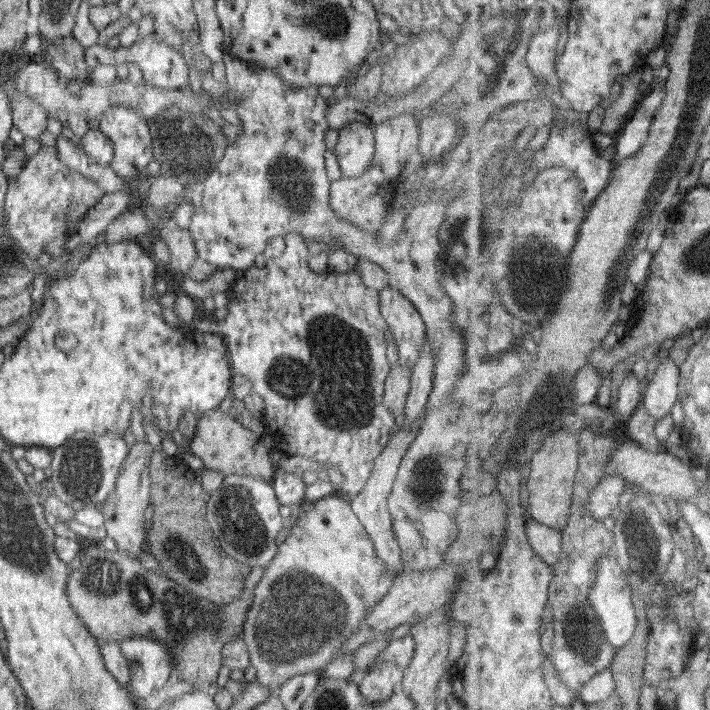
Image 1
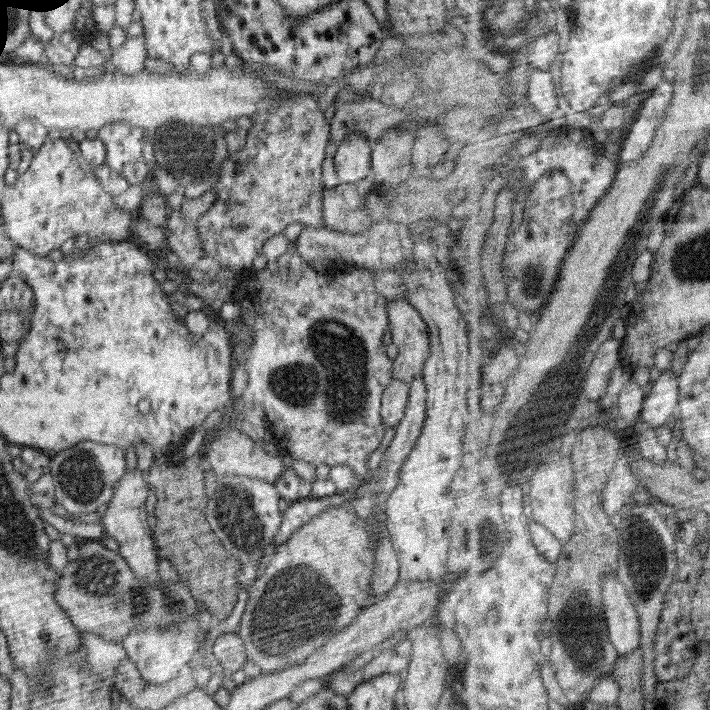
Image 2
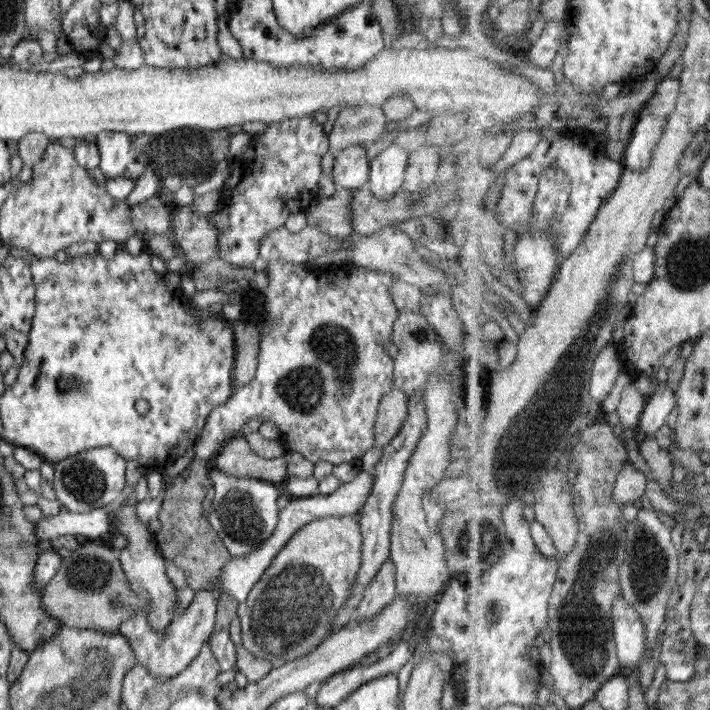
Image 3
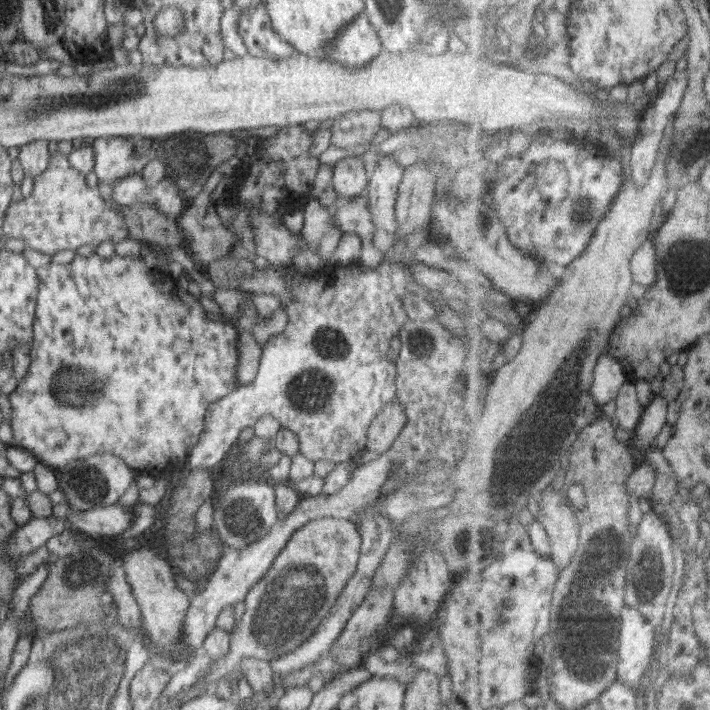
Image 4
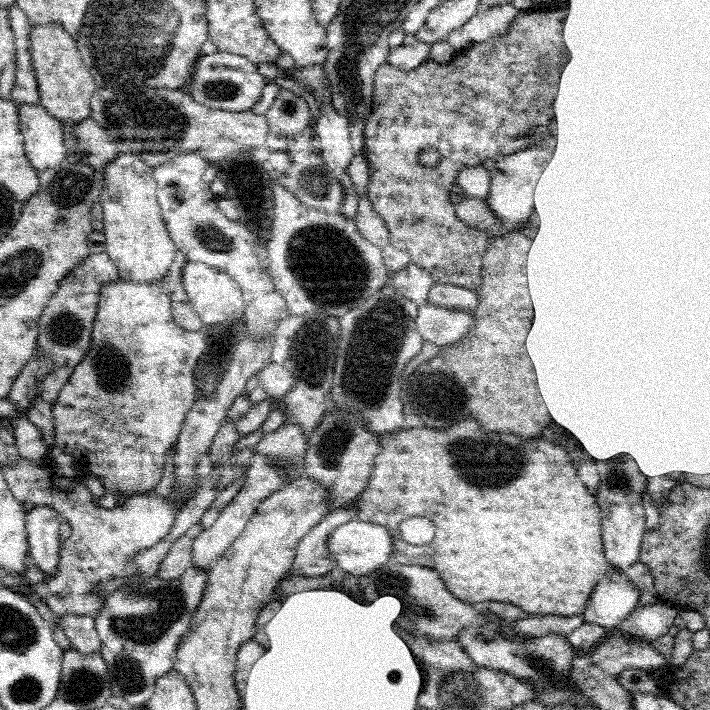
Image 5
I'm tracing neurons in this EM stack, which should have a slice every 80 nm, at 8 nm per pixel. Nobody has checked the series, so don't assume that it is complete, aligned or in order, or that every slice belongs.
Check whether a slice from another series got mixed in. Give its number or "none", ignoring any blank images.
5

